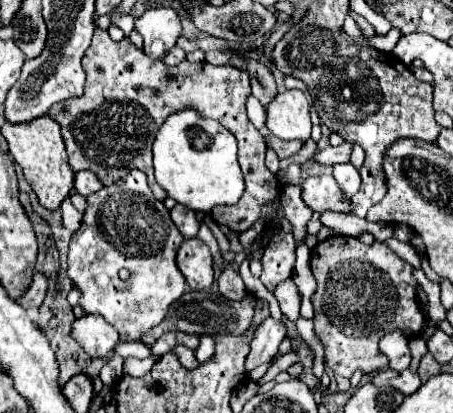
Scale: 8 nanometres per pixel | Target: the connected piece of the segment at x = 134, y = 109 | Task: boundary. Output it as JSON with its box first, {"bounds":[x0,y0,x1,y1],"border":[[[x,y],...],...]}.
{"bounds":[47,27,279,231],"border":[[[99,27],[95,29],[93,43],[83,57],[83,69],[87,73],[87,89],[83,97],[63,101],[47,111],[61,125],[73,171],[89,169],[103,185],[113,185],[131,169],[141,169],[149,177],[153,195],[163,201],[167,193],[153,177],[153,139],[171,113],[191,107],[203,117],[219,121],[239,143],[239,165],[245,177],[245,191],[235,205],[215,207],[211,211],[215,223],[227,225],[233,231],[247,231],[261,217],[261,205],[279,197],[277,177],[265,167],[265,139],[245,113],[245,101],[251,93],[245,71],[229,65],[215,67],[211,63],[189,61],[183,61],[177,67],[167,67],[163,61],[147,57],[129,41],[129,37],[123,37],[117,43]]]}

